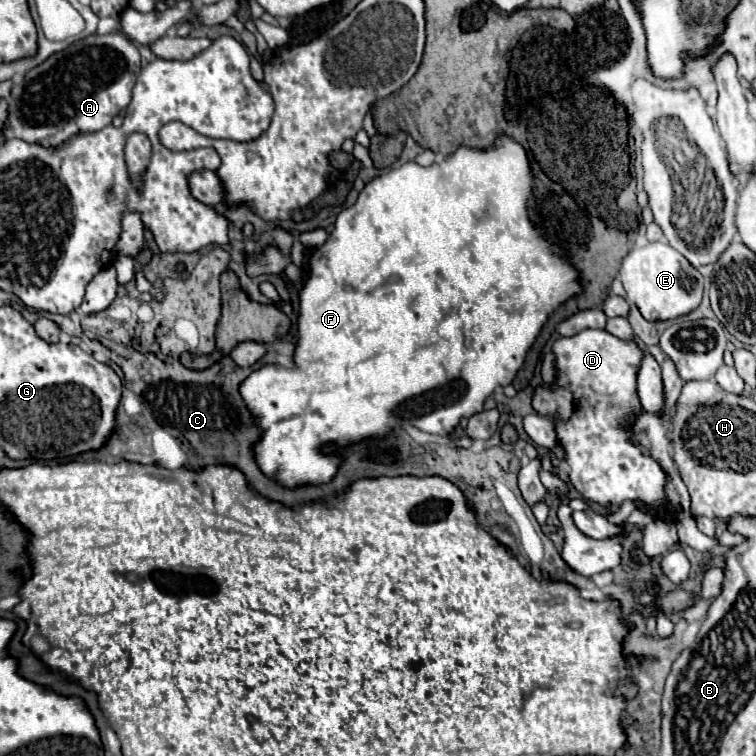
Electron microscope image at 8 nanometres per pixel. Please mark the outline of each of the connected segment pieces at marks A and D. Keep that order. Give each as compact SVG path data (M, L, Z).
M125 34L89 36L73 42L67 50L53 54L41 66L29 70L19 86L11 90L9 98L9 120L3 130L3 138L21 138L25 142L37 142L43 146L59 146L81 132L97 132L111 124L113 116L127 108L131 102L131 90L141 70L141 56L137 46L127 40Z
M583 330L571 338L559 338L553 344L555 354L555 382L543 384L533 390L533 408L537 414L547 416L555 422L557 444L565 450L565 462L569 464L569 478L575 490L587 502L599 502L607 506L611 512L619 510L625 500L643 502L643 508L659 518L673 518L671 510L667 508L667 494L665 482L667 474L661 470L659 462L643 452L639 444L633 444L631 424L635 416L643 414L639 398L635 396L635 376L639 372L639 364L645 356L645 350L635 340L619 340L607 330Z

